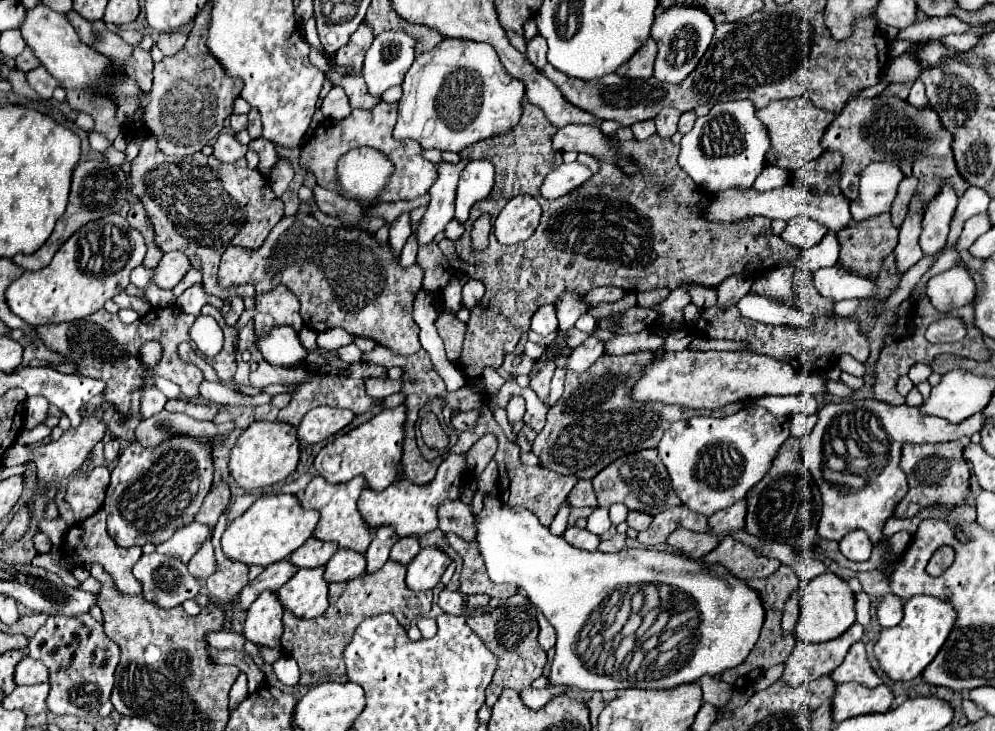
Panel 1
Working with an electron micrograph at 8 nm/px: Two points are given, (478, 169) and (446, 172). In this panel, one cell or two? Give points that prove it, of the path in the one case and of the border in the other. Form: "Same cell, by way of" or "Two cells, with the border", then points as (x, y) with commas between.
Two cells, with the border (455, 219), (456, 193), (460, 175), (470, 161)

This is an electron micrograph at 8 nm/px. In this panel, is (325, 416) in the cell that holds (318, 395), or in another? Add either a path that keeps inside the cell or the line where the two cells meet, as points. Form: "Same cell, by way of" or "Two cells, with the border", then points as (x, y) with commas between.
Two cells, with the border (296, 427), (301, 423), (301, 420), (303, 420), (307, 412), (310, 412), (312, 409), (321, 406), (346, 408), (352, 410), (356, 415)

